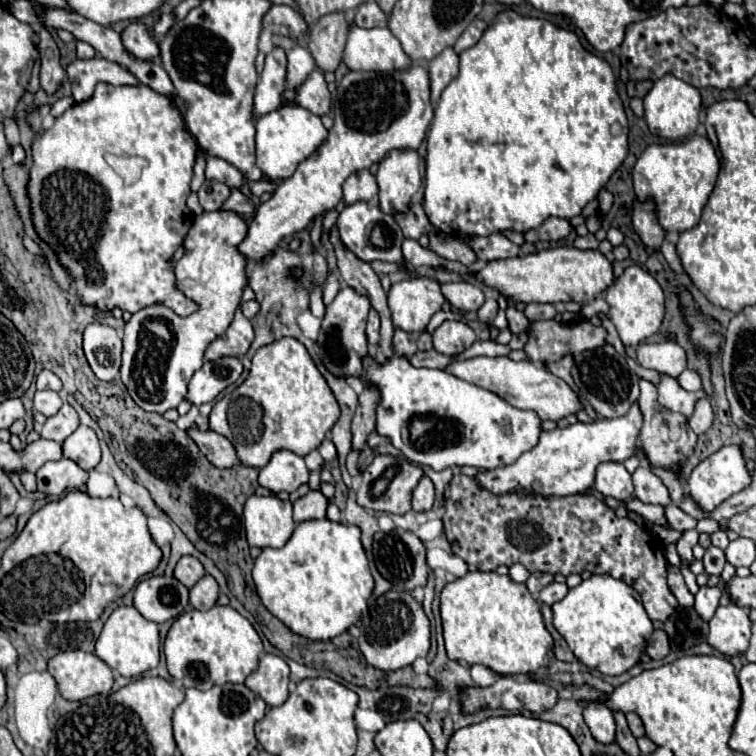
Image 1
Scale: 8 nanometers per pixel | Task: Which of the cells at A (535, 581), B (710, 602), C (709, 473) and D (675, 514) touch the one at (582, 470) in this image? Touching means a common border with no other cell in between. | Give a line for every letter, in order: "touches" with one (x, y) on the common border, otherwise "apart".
A: apart
B: apart
C: apart
D: apart

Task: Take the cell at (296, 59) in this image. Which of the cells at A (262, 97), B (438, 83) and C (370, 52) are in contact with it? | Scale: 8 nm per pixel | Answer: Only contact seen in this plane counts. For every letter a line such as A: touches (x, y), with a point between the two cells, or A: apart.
A: touches (286, 77)
B: apart
C: apart

